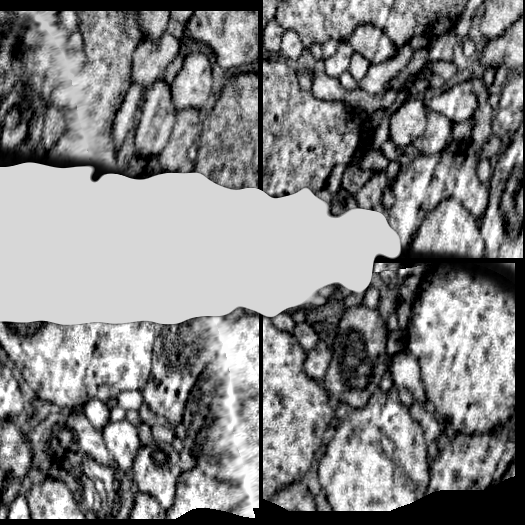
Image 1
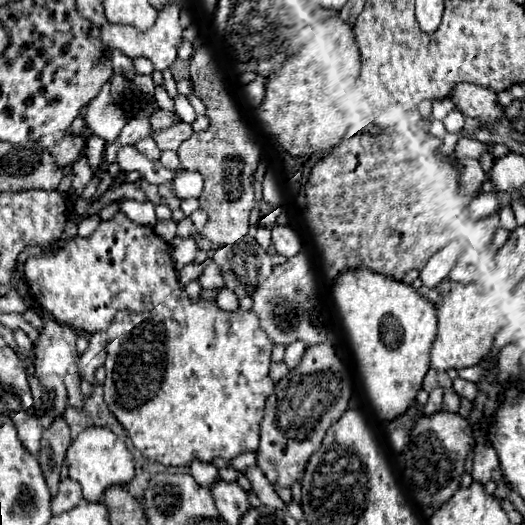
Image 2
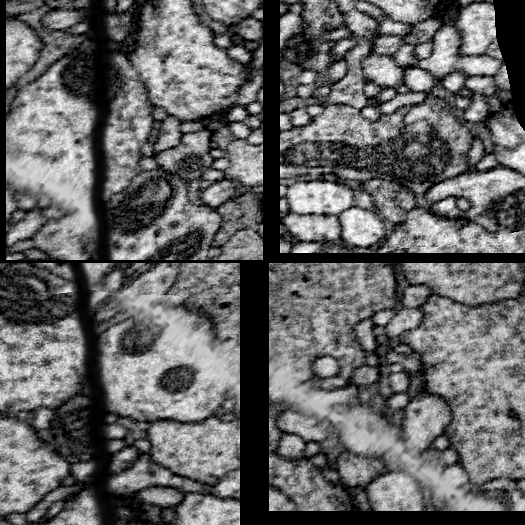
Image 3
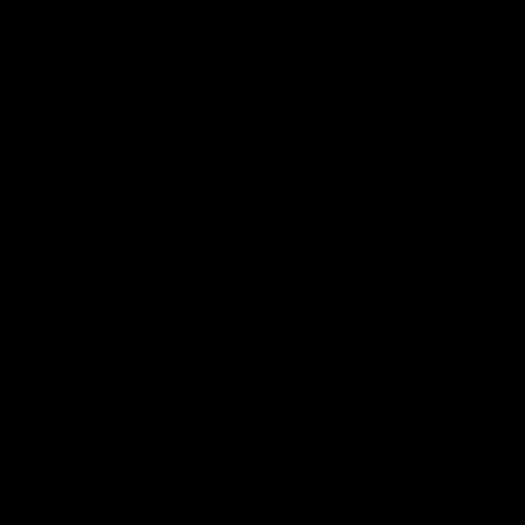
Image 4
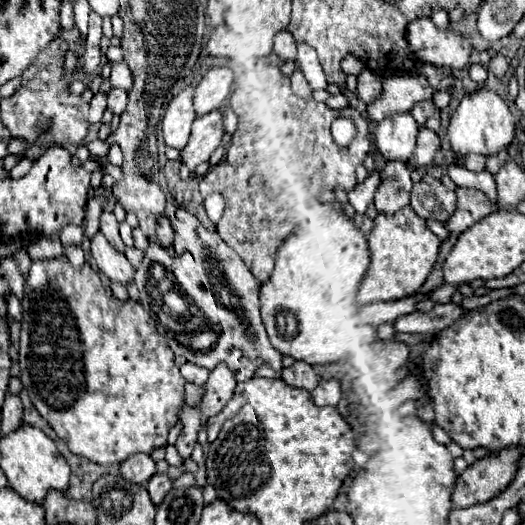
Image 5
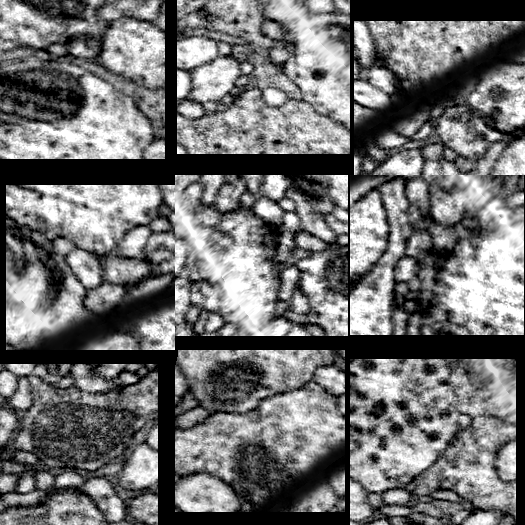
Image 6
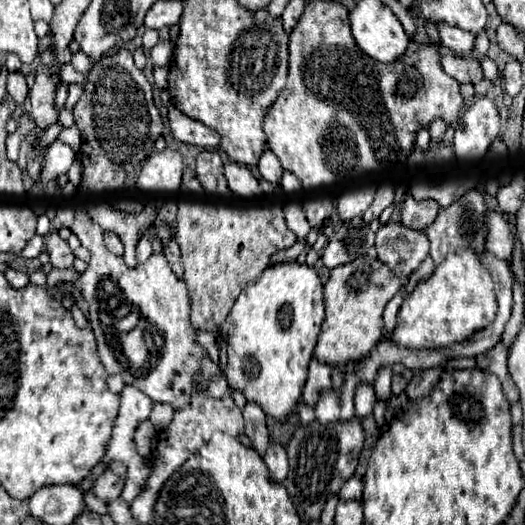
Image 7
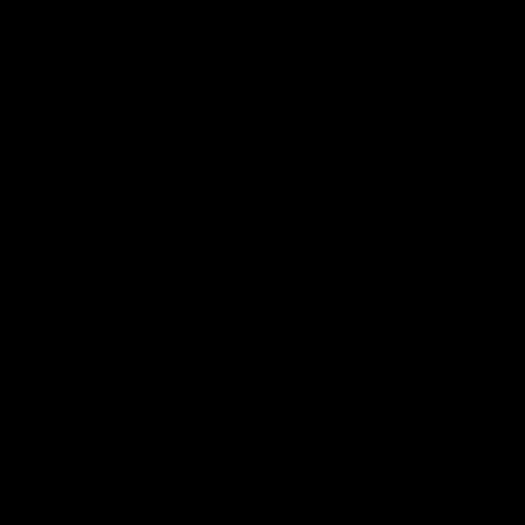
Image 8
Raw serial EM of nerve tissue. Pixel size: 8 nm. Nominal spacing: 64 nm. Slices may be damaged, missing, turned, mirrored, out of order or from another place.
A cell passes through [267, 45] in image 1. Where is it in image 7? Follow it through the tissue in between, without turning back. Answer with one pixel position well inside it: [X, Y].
[270, 169]

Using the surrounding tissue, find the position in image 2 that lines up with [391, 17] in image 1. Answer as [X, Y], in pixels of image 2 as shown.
[476, 73]

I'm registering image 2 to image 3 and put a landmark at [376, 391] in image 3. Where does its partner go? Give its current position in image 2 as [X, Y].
[461, 145]

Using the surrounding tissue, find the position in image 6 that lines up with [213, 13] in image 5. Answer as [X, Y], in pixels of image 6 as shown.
[66, 481]

